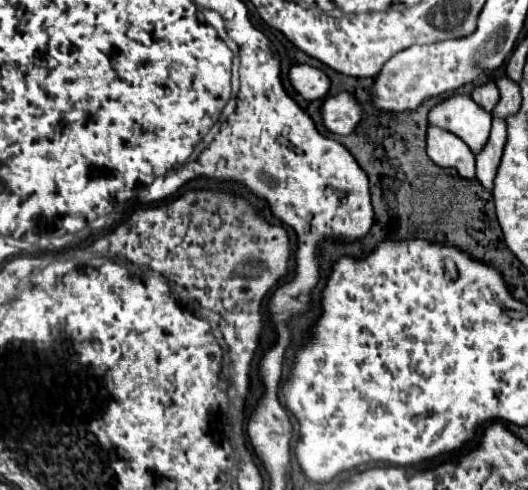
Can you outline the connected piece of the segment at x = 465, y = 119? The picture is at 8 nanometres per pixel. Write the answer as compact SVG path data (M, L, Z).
M455 93L431 107L429 123L459 135L475 153L479 147L483 147L483 143L487 143L491 113L483 111L483 107L479 107L471 95Z

